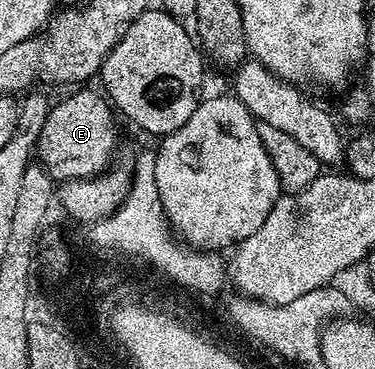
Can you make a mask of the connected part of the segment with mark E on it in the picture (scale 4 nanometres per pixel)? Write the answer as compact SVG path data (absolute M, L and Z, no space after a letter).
M77 89L74 95L69 95L61 104L50 106L49 112L47 113L47 121L43 125L43 129L39 133L37 138L37 145L35 148L35 159L36 162L41 164L45 168L47 174L54 181L68 181L71 179L92 179L108 170L110 170L111 164L109 163L113 159L113 150L117 147L117 119L118 116L115 114L114 108L111 106L110 100L106 98L100 90L97 91L81 91L85 89Z

